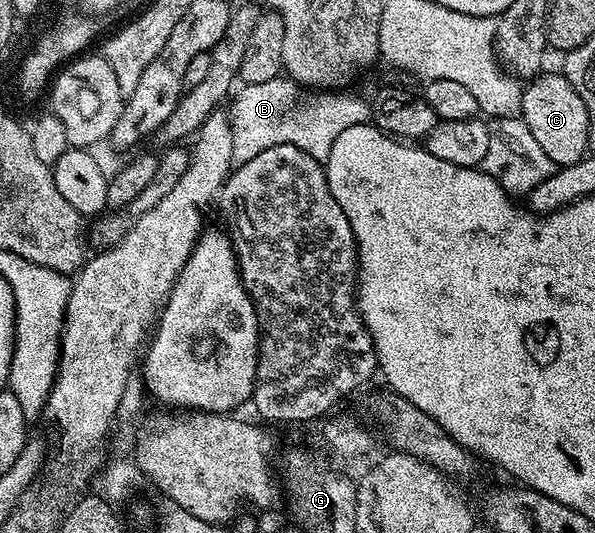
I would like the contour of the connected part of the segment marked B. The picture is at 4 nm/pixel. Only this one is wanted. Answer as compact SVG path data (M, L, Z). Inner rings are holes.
M286 76L264 80L264 84L243 85L241 89L233 95L234 103L232 98L228 106L234 166L243 166L252 160L252 156L276 144L292 144L308 152L312 160L325 163L332 152L332 144L336 144L336 136L344 132L344 128L363 125L368 114L365 101L345 98L342 94L334 95L334 92L314 92L311 98L297 102L299 87Z

